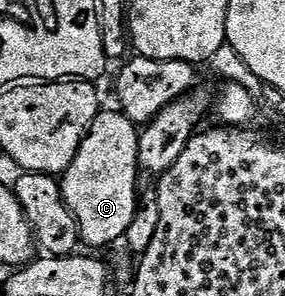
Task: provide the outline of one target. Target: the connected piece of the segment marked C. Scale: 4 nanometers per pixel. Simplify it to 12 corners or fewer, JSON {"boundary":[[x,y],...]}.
{"boundary":[[99,112],[60,184],[83,242],[140,206],[139,126]]}

